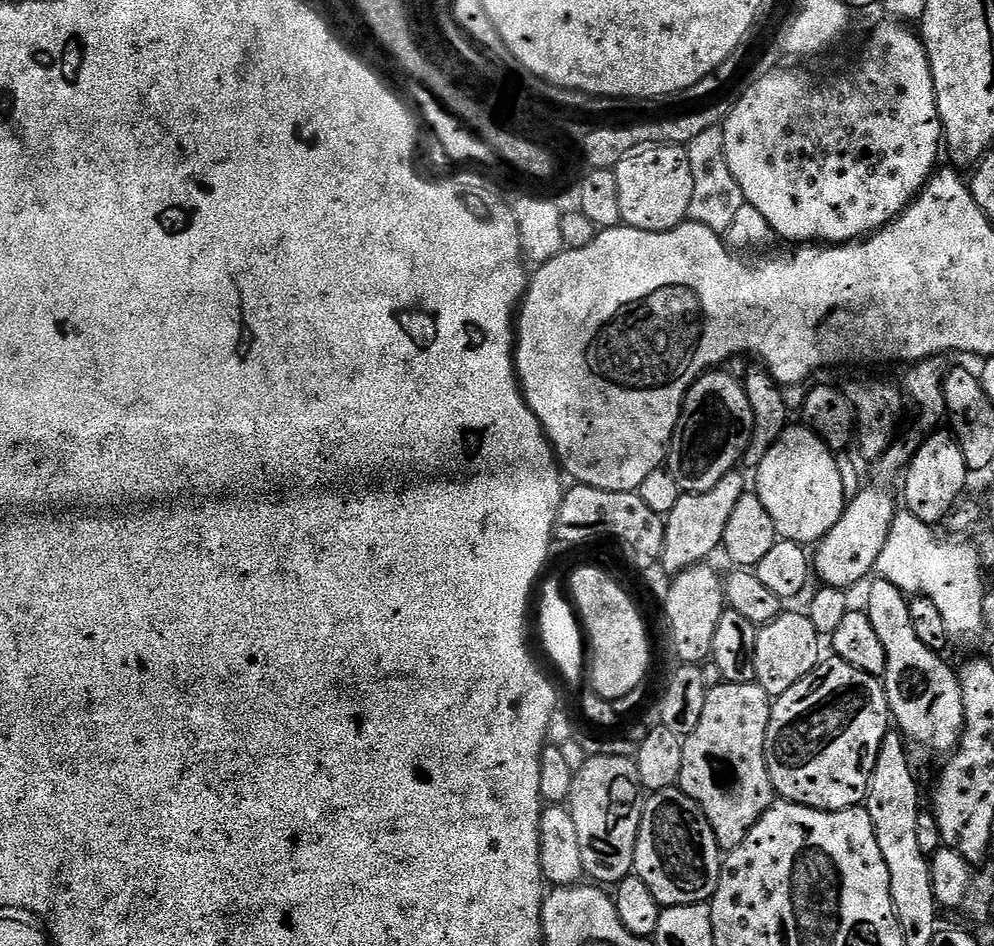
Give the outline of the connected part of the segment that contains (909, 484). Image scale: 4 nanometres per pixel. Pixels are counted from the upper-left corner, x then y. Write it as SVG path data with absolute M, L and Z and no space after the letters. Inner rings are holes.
M936 430L925 439L920 449L906 467L908 478L904 484L904 500L907 511L916 515L919 520L939 526L957 511L960 495L968 484L970 473L966 466L966 458L960 449L960 443L943 430Z

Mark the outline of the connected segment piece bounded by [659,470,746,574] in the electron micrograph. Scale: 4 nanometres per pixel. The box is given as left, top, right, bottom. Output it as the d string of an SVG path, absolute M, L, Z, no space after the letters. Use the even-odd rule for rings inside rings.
M731 472L722 478L722 482L718 482L718 486L705 492L680 495L678 506L674 506L674 510L666 517L666 542L664 553L659 558L659 563L664 564L666 571L679 574L695 564L703 564L715 548L719 549L723 545L727 523L740 499L746 495L742 472Z

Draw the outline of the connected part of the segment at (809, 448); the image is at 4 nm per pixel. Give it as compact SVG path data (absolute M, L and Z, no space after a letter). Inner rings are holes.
M811 427L785 428L775 446L758 461L760 468L756 472L755 495L760 497L762 506L776 523L776 535L781 540L789 540L795 544L815 546L821 538L830 534L834 526L842 518L846 507L846 495L844 496L844 476L840 473L840 464L835 460L833 449L825 444Z

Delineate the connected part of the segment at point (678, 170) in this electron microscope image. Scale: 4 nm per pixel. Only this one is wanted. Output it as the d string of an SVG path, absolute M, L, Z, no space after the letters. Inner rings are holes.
M679 144L648 146L618 162L614 171L618 182L618 206L622 206L622 221L627 227L647 232L669 232L689 219L696 194L696 176L692 173L687 147Z

